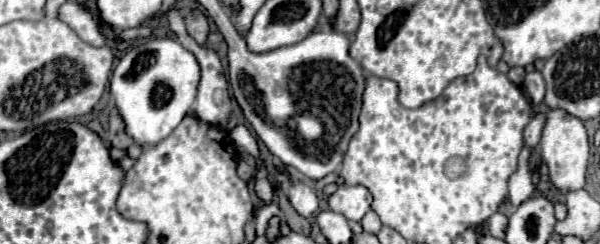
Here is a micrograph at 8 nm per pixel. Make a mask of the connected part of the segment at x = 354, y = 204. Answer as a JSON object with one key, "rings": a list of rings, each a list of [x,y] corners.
{"rings":[[[343,184],[327,200],[327,204],[333,212],[343,214],[351,222],[361,222],[361,218],[369,212],[371,202],[373,202],[371,192],[361,184],[357,184],[357,186]]]}

